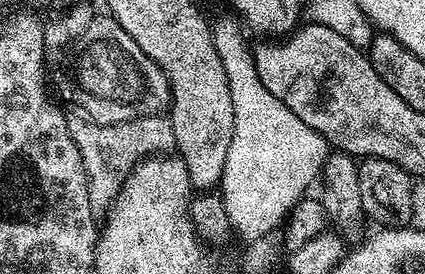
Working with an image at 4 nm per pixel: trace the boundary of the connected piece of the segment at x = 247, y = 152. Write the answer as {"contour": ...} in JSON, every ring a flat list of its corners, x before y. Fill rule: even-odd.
{"contour":[[234,17,231,18,214,19,211,28,213,48,217,48,217,56,221,56,225,80,229,80,229,96,233,96,233,140,229,144,229,156,225,156,221,193,225,212,229,212,232,231,236,235,239,233,244,243,249,243,284,225,296,201,310,191,307,189,314,182,316,185,323,169,323,161,329,153,329,143,317,131,309,128,305,120,293,116,293,112,285,108,285,104,269,89,265,79,257,76,252,47,247,47,247,42,243,39,244,27]]}

